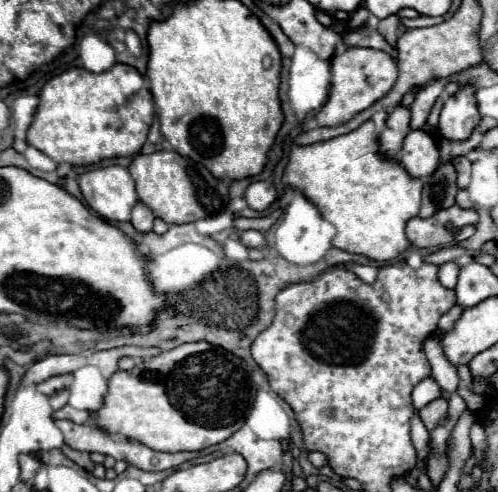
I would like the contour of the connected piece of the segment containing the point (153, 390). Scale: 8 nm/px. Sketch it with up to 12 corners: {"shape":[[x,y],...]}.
{"shape":[[194,342],[114,372],[100,430],[202,450],[244,426],[242,358]]}

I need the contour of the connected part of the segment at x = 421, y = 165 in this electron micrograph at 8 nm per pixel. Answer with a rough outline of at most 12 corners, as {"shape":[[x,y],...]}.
{"shape":[[424,130],[404,138],[398,160],[412,178],[440,164],[438,144]]}

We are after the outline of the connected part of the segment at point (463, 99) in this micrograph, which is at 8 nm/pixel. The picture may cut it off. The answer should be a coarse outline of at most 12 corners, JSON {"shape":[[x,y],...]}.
{"shape":[[460,88],[440,112],[438,134],[468,140],[480,122],[474,88]]}

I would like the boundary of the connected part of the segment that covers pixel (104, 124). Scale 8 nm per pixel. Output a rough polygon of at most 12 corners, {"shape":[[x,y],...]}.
{"shape":[[70,68],[26,142],[56,164],[136,156],[152,94],[136,68]]}

